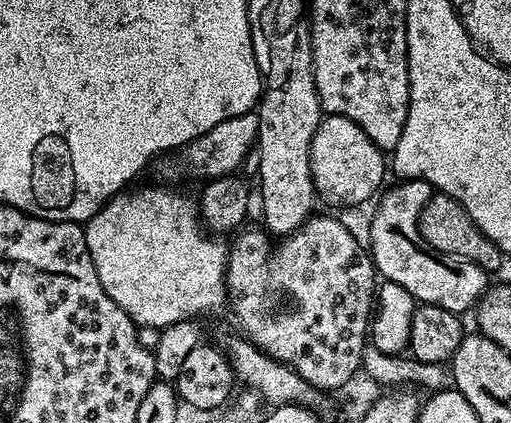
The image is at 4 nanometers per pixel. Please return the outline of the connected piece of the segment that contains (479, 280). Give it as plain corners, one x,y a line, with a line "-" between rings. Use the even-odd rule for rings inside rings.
412,178
397,184
399,186
392,187
390,191
387,189
377,199
378,207
370,218
368,253
375,271
385,281
404,288
415,303
438,305
459,316
465,315
465,310
473,311
488,289
486,271
472,264
472,260
464,260
460,256
432,248
426,243
424,236
420,236
418,217
432,193
429,182

